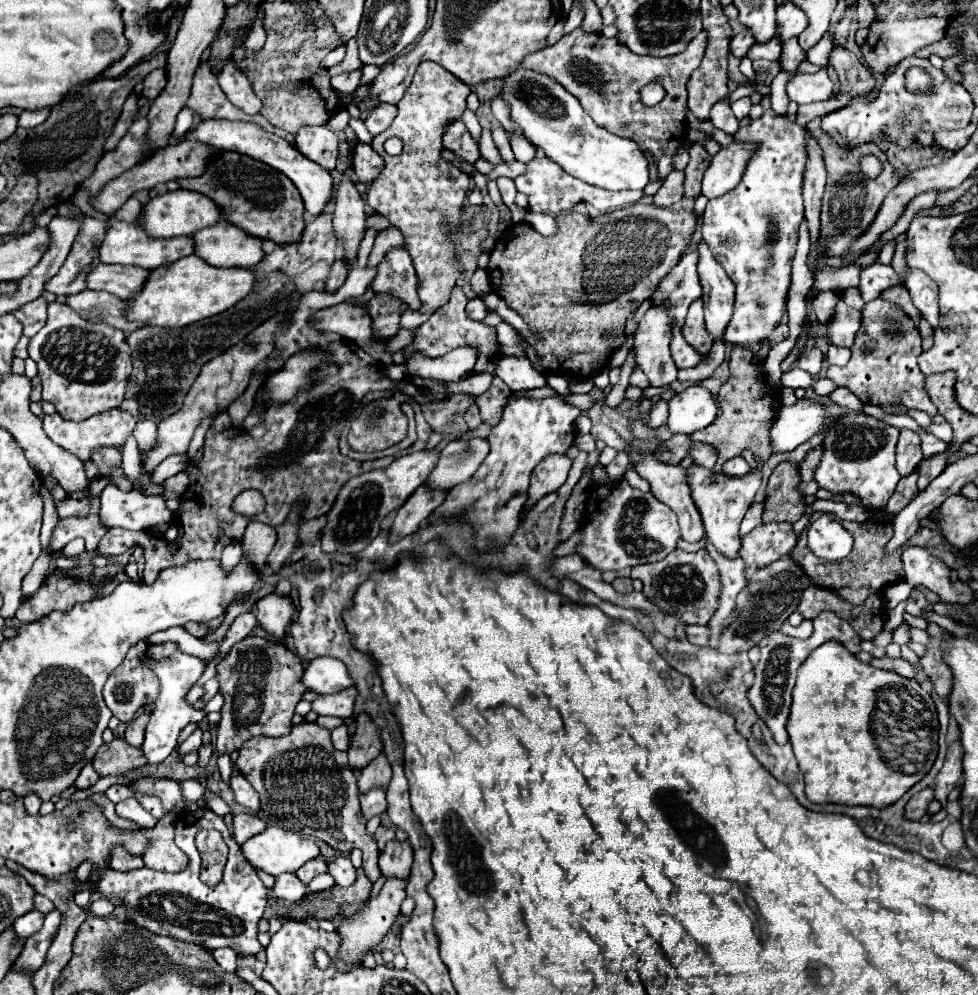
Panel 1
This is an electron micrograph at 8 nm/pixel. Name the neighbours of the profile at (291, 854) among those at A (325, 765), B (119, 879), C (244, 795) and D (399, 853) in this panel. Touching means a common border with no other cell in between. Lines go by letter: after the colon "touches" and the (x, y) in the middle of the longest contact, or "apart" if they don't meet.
A: touches (295, 831)
B: touches (246, 858)
C: apart
D: apart

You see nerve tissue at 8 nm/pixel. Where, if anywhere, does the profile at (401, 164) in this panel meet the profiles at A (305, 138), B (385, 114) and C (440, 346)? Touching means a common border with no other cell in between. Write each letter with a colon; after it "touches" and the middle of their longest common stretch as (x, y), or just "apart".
A: apart
B: touches (390, 124)
C: touches (437, 309)

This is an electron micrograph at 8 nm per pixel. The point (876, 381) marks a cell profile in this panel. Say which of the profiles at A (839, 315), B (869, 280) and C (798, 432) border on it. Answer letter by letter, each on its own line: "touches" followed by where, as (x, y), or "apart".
A: touches (858, 330)
B: touches (870, 300)
C: apart

